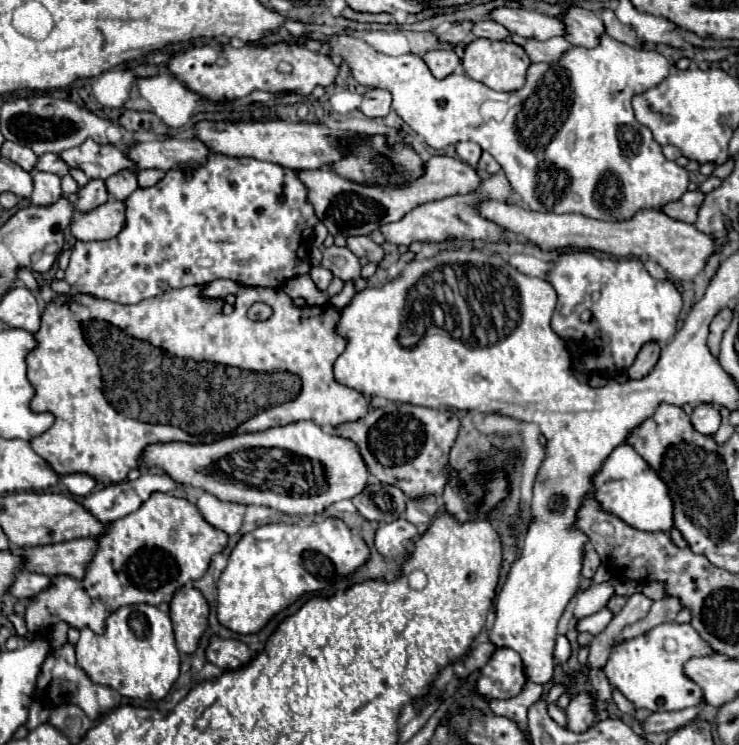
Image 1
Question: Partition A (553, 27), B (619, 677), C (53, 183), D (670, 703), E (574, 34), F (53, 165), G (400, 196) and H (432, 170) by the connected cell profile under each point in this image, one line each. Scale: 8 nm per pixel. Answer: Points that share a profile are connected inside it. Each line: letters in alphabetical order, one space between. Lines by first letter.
A
B D
C
E
F
G H

